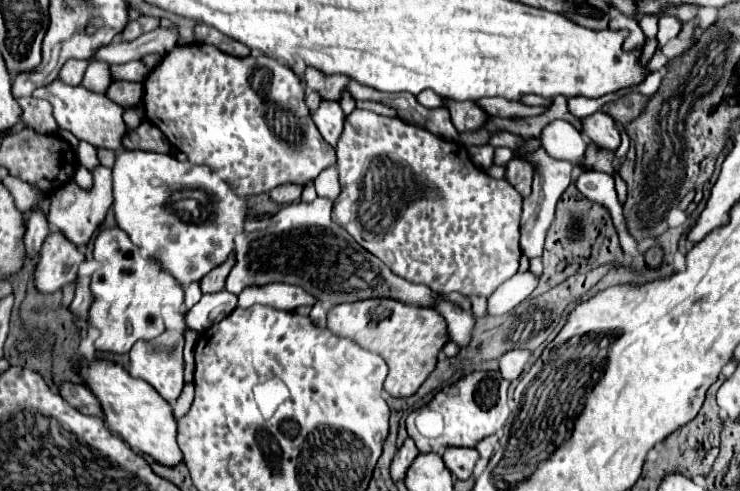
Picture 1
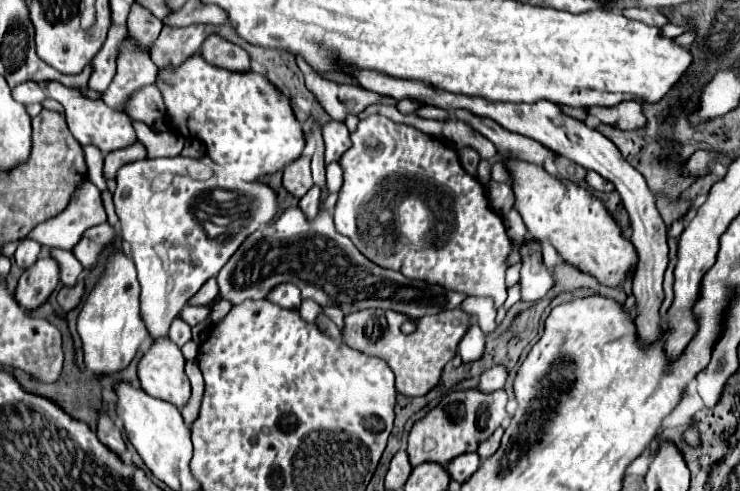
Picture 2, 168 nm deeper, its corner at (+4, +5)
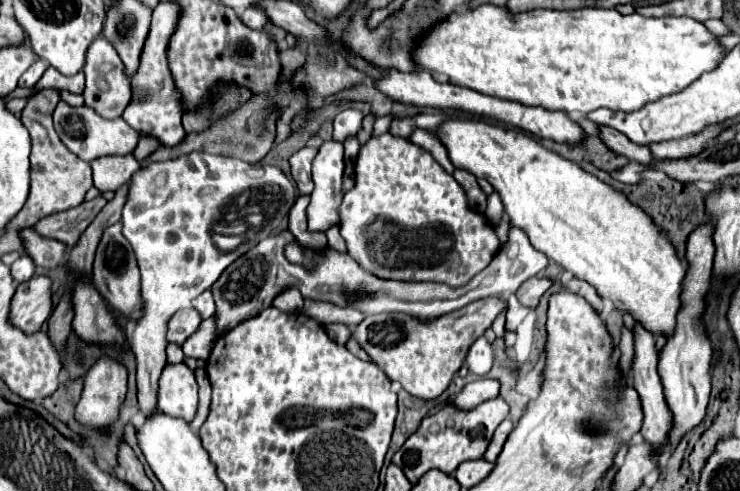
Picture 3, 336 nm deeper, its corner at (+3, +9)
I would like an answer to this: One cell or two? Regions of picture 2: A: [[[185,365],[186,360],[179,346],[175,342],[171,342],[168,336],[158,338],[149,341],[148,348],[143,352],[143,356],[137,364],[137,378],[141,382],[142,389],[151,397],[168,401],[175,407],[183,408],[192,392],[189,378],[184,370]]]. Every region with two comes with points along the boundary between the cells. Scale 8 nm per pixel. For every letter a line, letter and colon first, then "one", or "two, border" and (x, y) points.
A: one

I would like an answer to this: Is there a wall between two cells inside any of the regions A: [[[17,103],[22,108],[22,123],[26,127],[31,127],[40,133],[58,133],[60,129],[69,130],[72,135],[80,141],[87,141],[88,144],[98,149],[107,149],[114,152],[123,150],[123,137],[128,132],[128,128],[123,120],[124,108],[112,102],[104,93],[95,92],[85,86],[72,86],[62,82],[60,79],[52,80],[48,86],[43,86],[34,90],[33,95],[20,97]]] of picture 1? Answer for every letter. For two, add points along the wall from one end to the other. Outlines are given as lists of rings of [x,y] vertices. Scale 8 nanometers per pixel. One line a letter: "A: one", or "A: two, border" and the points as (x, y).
A: two, border (32, 95), (44, 98), (51, 105), (53, 117), (59, 129)

